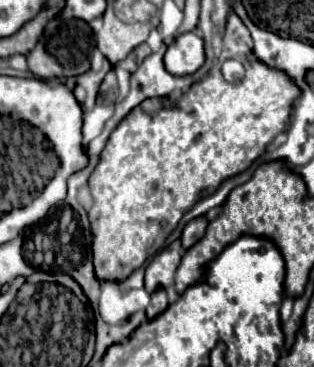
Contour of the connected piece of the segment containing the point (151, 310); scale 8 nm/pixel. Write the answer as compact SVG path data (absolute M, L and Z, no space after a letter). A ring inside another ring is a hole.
M158 289L156 293L152 293L152 301L150 301L148 309L146 309L148 319L154 319L154 317L156 317L156 315L160 315L162 311L166 311L166 307L168 307L166 291L164 291L164 289Z

